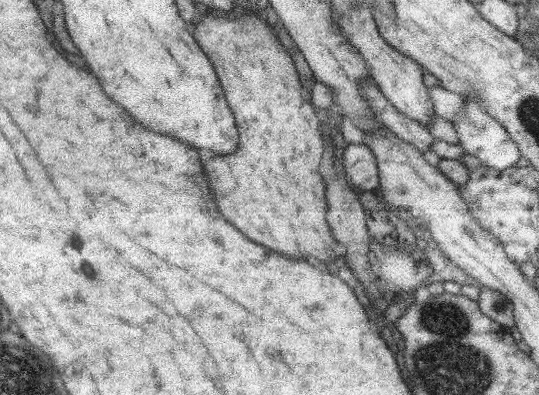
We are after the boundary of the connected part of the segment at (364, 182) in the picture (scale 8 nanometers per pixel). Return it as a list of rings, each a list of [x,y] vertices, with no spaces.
[[[350,144],[344,148],[342,166],[353,187],[371,191],[379,186],[377,164],[372,152],[364,144]]]

